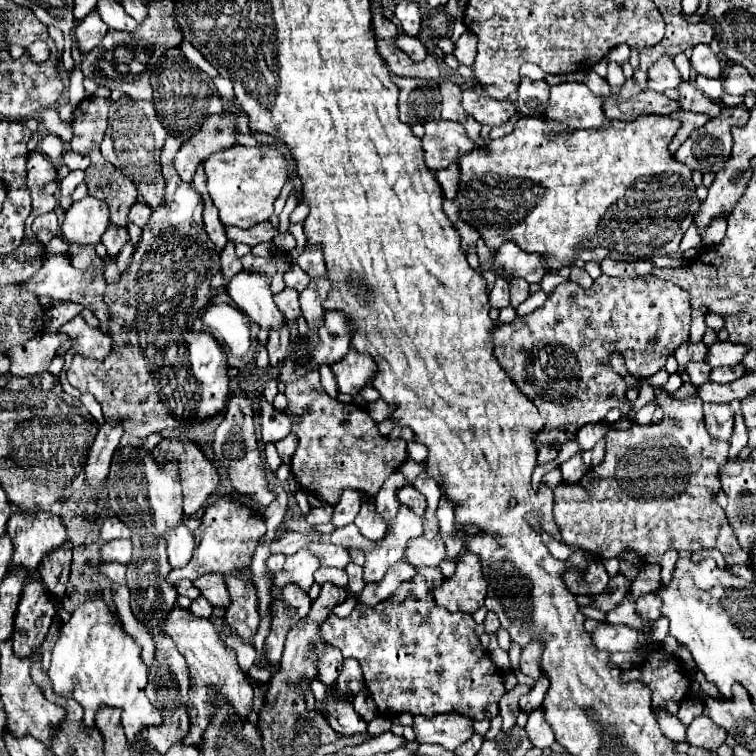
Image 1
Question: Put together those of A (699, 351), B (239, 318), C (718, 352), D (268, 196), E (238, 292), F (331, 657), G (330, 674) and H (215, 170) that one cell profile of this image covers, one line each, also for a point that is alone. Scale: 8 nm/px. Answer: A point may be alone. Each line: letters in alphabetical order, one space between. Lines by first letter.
A
B
C
D H
E
F G

